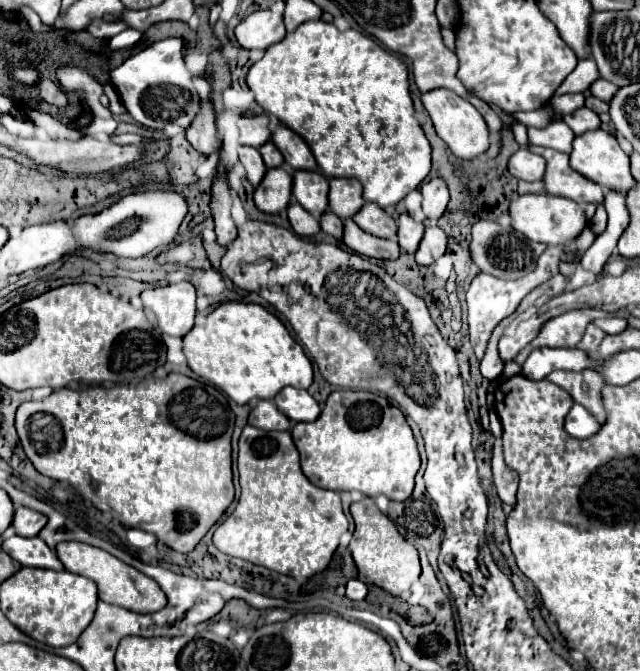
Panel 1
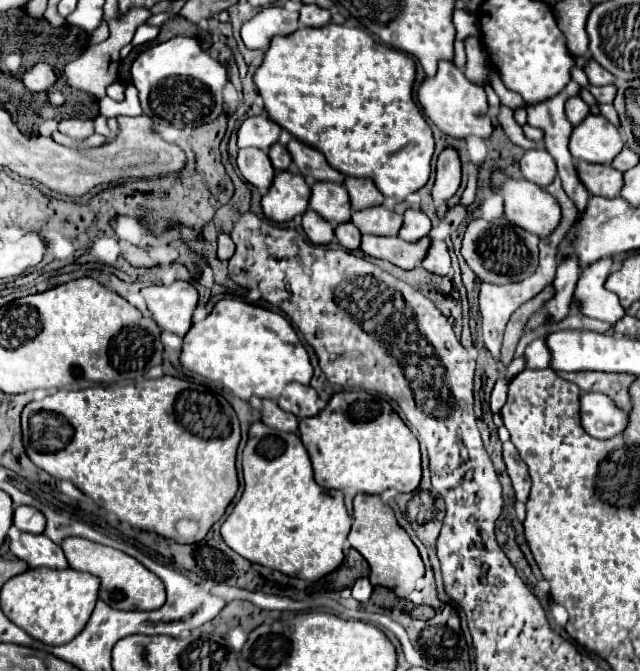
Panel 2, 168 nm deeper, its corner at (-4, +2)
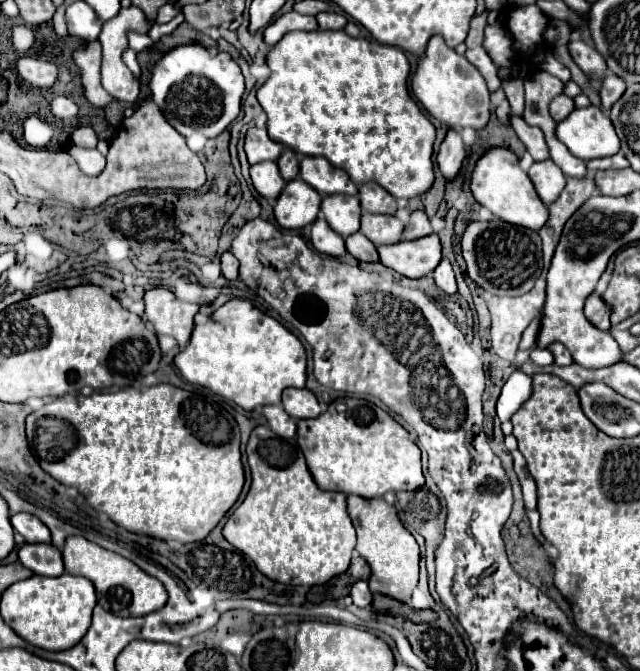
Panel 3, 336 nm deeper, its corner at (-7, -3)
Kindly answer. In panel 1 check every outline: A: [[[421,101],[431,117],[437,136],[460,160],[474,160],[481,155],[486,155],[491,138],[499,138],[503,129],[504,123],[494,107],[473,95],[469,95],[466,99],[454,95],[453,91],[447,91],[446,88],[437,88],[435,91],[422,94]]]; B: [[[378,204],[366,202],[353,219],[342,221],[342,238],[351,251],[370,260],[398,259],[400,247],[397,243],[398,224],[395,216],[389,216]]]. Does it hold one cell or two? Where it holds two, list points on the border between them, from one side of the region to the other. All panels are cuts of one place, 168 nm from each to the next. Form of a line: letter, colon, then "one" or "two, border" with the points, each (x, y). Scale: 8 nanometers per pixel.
A: two, border (468, 99), (482, 116), (491, 137)
B: two, border (351, 219), (368, 233), (396, 241)

